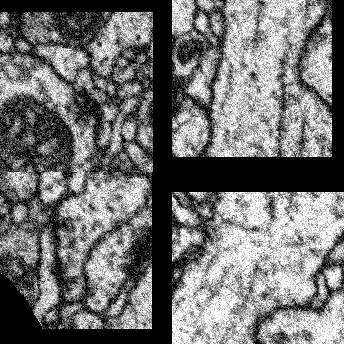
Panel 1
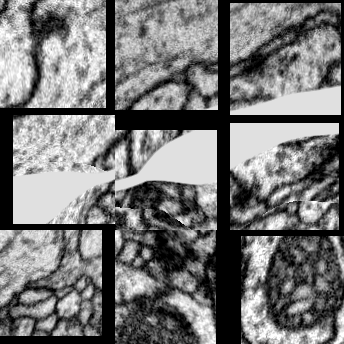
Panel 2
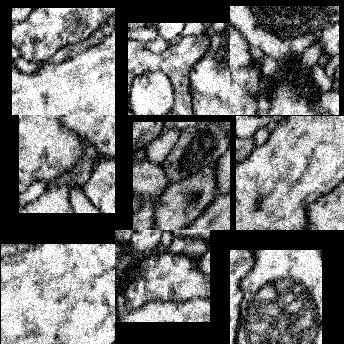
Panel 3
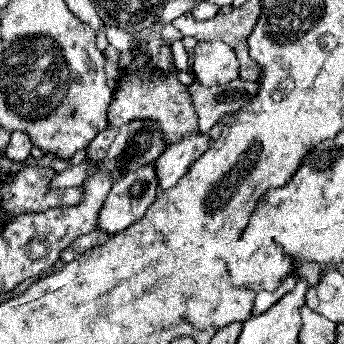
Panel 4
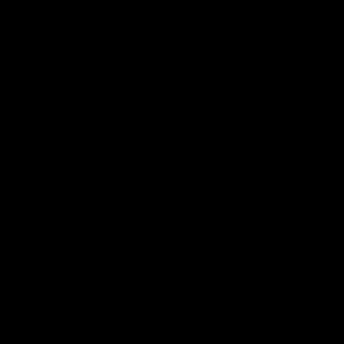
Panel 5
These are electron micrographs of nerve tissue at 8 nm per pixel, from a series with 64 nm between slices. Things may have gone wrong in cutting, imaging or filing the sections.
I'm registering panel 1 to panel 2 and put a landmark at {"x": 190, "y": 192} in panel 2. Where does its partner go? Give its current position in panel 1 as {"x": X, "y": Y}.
{"x": 146, "y": 171}

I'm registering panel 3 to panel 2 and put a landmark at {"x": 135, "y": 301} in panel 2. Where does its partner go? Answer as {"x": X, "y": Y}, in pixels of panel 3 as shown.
{"x": 317, "y": 25}

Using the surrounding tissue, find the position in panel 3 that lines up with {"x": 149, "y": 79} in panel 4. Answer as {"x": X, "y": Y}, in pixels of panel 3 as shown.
{"x": 297, "y": 89}

